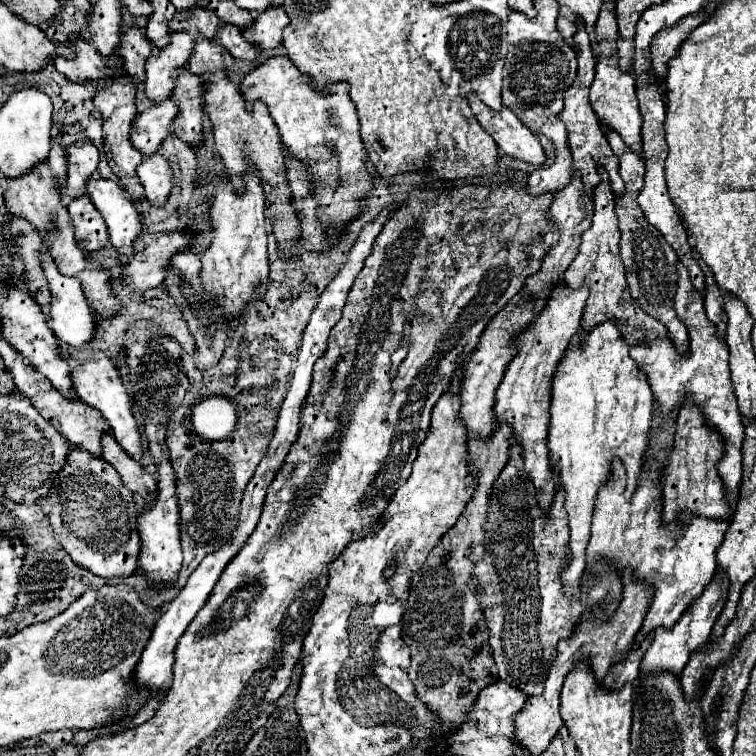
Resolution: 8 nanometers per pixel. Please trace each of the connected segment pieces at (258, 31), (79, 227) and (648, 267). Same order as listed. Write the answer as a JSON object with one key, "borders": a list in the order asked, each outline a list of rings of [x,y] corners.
{"borders":[[[[270,6],[258,14],[254,24],[244,32],[244,38],[262,48],[276,48],[282,42],[282,30],[288,24],[288,16],[282,6]]],[[[86,194],[78,196],[66,206],[66,210],[72,220],[76,244],[82,250],[104,248],[104,244],[108,242],[108,230],[106,230],[106,224],[102,220],[100,212],[92,206],[90,198]]],[[[606,128],[606,138],[610,142],[610,148],[620,160],[620,176],[626,184],[626,192],[616,200],[616,216],[618,216],[618,230],[622,234],[620,238],[620,258],[626,266],[628,286],[632,296],[640,302],[640,308],[660,320],[666,328],[674,344],[678,344],[678,352],[686,352],[686,326],[678,320],[674,312],[674,292],[676,292],[676,252],[672,246],[664,240],[664,236],[648,224],[648,220],[642,216],[642,210],[636,204],[636,196],[642,188],[642,172],[644,164],[640,154],[636,154],[614,130]]]]}

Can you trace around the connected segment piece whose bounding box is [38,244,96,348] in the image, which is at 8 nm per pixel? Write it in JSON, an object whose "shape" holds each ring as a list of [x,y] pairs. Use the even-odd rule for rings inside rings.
{"shape":[[[44,244],[42,250],[38,252],[40,254],[40,262],[42,262],[42,270],[44,270],[44,276],[48,280],[48,288],[50,288],[50,318],[48,318],[48,326],[54,330],[54,334],[70,344],[70,346],[84,346],[86,342],[90,342],[90,338],[94,336],[94,324],[96,324],[96,316],[90,314],[90,308],[88,308],[88,302],[84,298],[84,292],[78,284],[78,278],[72,278],[72,276],[64,276],[60,274],[58,266],[54,264],[54,258],[48,250],[48,246]]]}

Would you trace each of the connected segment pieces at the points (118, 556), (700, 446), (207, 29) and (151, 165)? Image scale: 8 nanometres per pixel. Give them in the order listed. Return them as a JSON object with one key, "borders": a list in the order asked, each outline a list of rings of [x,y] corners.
{"borders":[[[[72,448],[48,496],[42,496],[38,504],[48,516],[52,536],[62,544],[72,560],[102,578],[112,578],[128,576],[138,568],[138,510],[132,496],[134,492],[122,484],[112,464],[92,456],[84,448]]],[[[688,396],[682,408],[678,410],[676,446],[670,454],[668,466],[664,468],[664,480],[662,480],[662,498],[664,498],[662,520],[664,524],[678,520],[686,512],[694,516],[706,516],[710,520],[732,520],[734,510],[726,498],[728,492],[716,468],[716,464],[724,456],[722,444],[724,444],[724,438],[706,422],[702,408]]],[[[194,6],[182,12],[176,12],[170,20],[170,30],[186,30],[186,32],[202,32],[202,36],[214,36],[214,28],[218,28],[220,20],[214,12]]],[[[154,152],[152,156],[144,156],[142,162],[136,168],[138,178],[144,186],[146,198],[154,206],[162,206],[172,190],[172,170],[168,166],[168,160]]]]}

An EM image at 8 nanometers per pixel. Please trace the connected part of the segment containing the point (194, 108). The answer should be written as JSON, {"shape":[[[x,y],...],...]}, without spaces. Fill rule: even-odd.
{"shape":[[[188,68],[176,78],[174,98],[178,100],[178,116],[174,118],[176,136],[190,144],[198,146],[202,142],[202,78],[194,76]]]}

